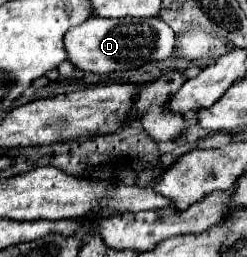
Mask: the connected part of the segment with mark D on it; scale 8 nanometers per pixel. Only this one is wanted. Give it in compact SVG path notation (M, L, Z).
M91 17L81 25L71 27L65 37L67 59L81 71L105 75L113 71L127 71L141 67L147 61L165 59L175 47L173 29L159 17L121 17L121 19L103 19Z

